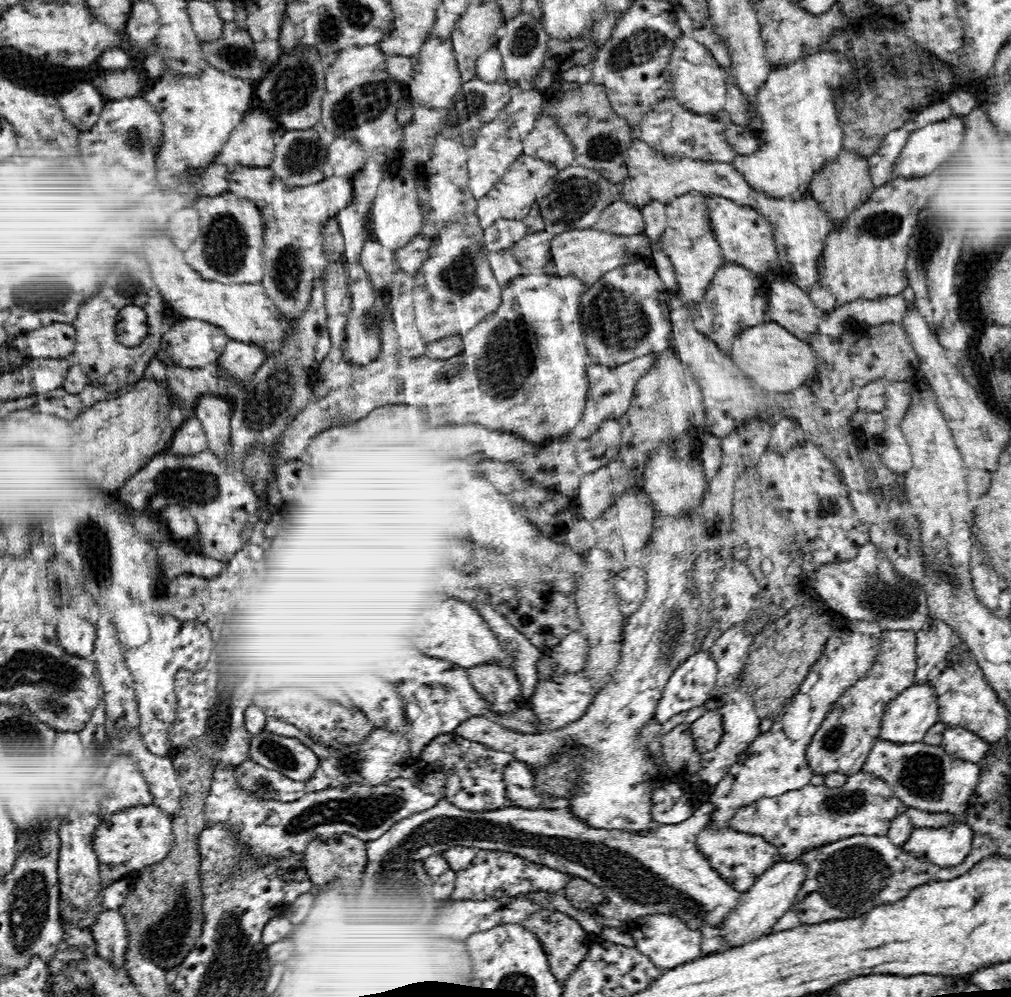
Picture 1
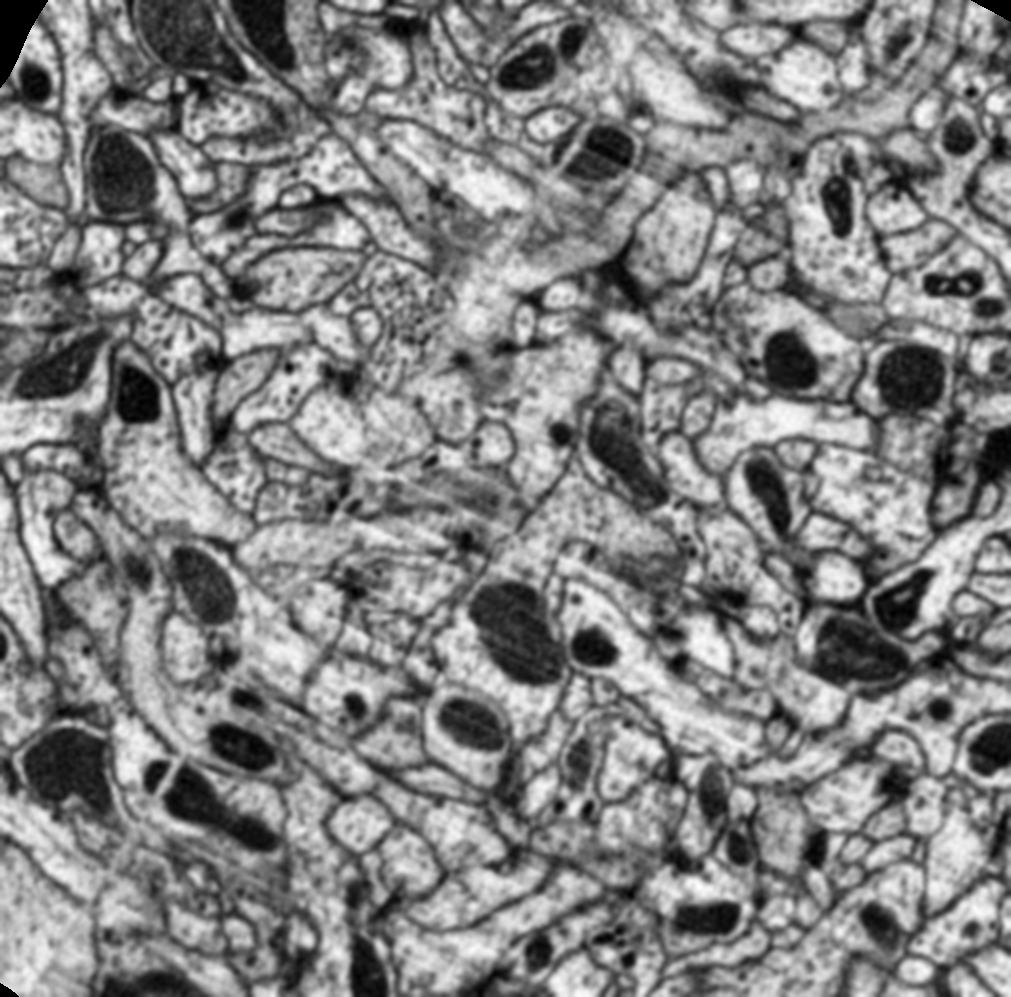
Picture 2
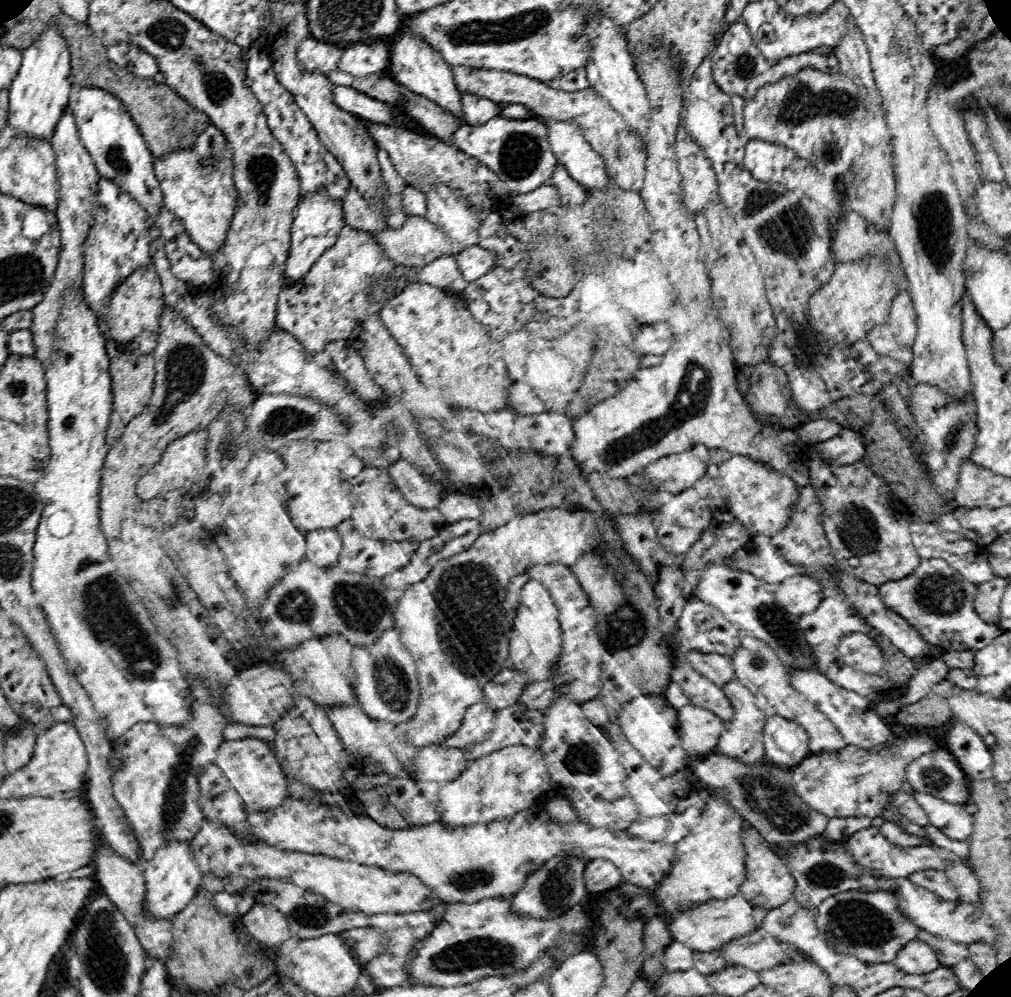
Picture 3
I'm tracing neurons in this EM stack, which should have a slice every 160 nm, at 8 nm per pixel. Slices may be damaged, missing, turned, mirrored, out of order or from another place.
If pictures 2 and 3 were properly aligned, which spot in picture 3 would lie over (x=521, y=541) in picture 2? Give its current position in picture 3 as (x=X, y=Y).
(x=519, y=532)

